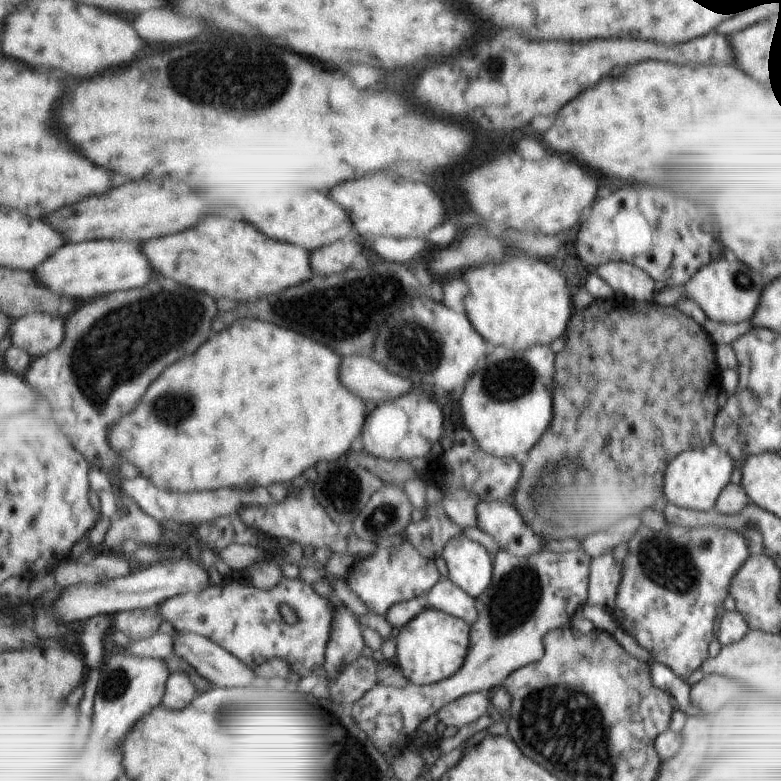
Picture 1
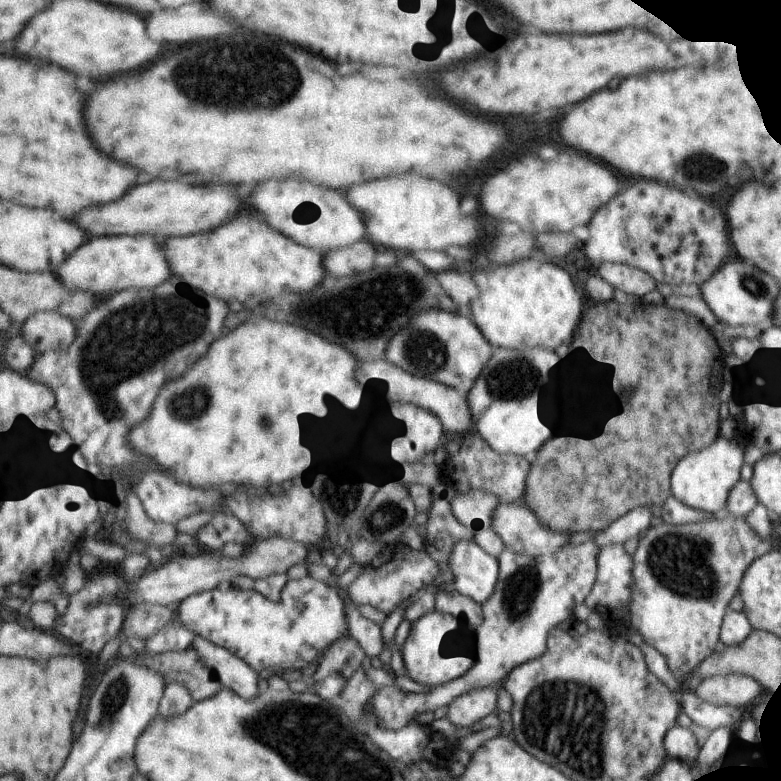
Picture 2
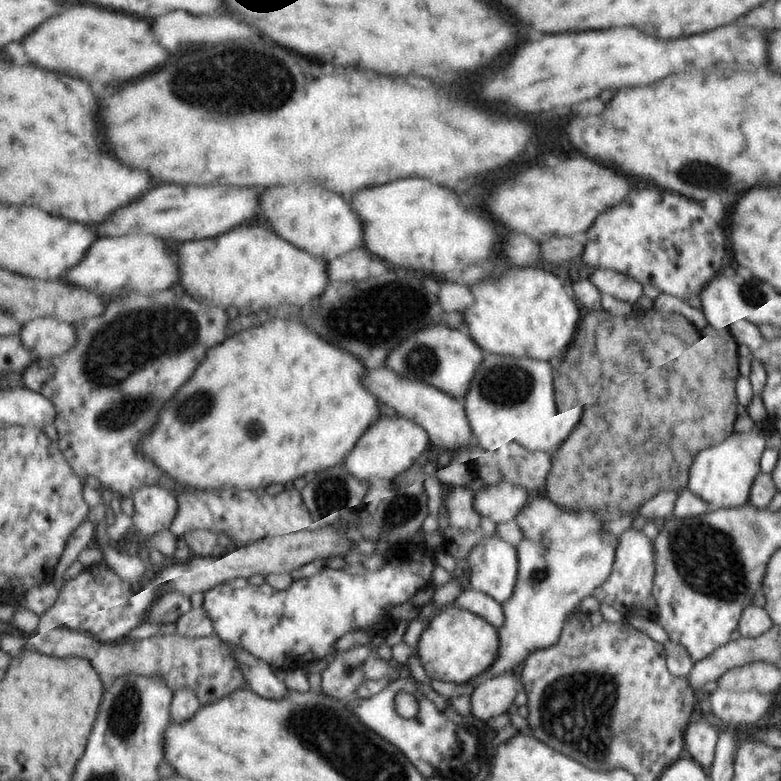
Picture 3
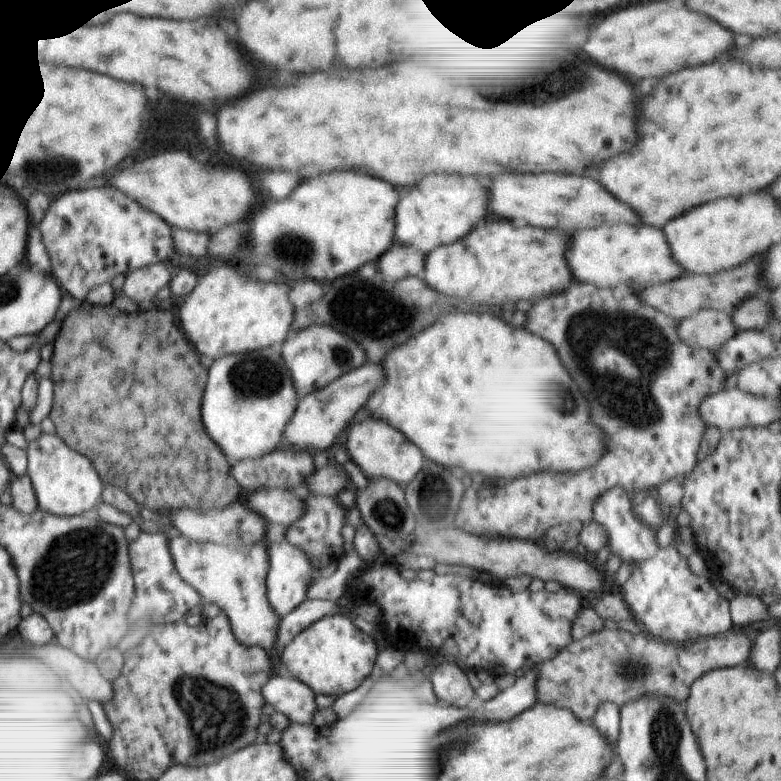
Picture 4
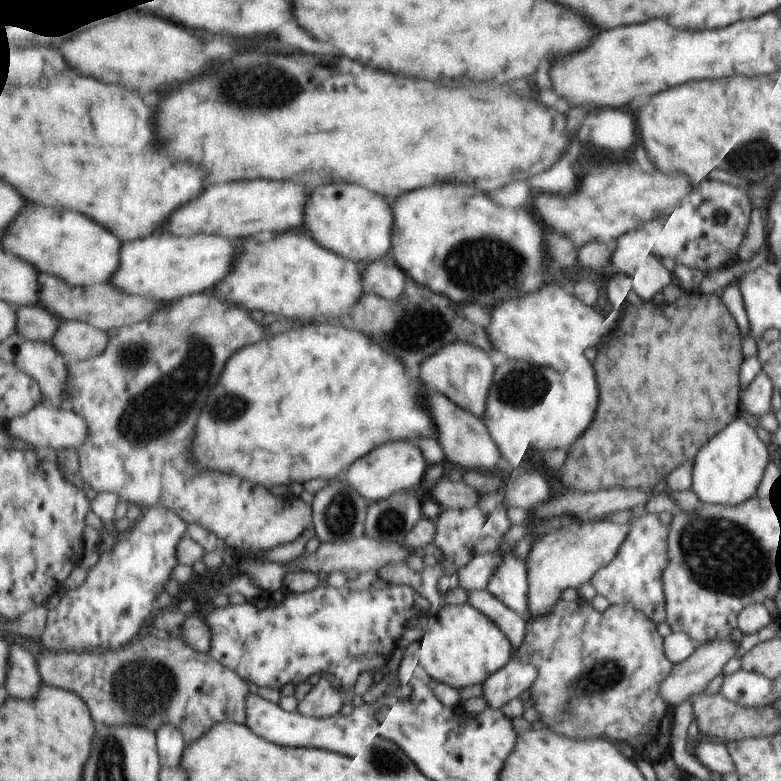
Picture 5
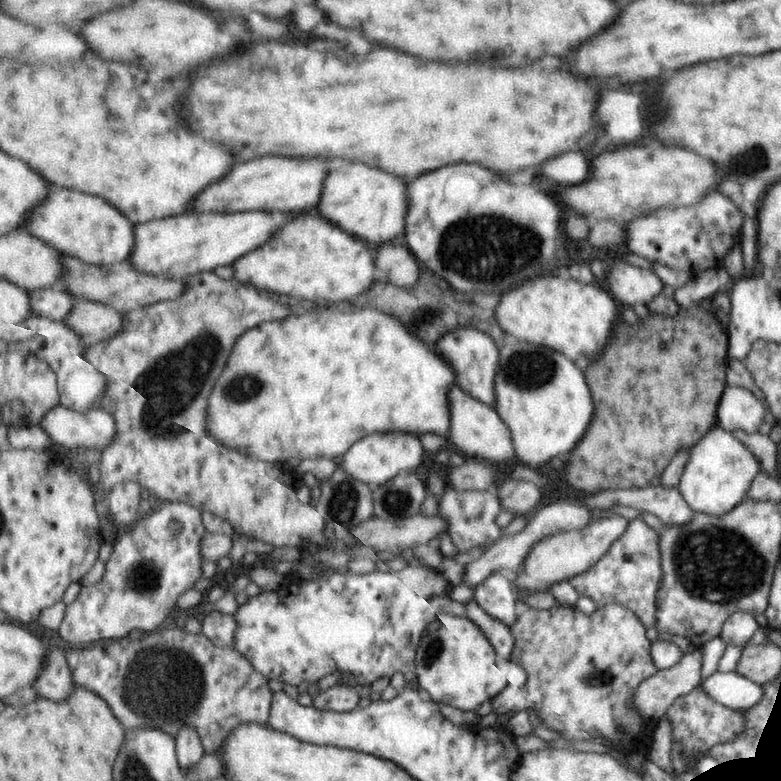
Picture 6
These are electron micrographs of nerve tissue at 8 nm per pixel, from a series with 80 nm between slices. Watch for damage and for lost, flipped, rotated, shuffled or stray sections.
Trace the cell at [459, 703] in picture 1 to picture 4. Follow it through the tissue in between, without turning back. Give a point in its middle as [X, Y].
[290, 696]

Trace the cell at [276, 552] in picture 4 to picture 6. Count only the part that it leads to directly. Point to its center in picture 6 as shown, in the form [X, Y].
[495, 595]

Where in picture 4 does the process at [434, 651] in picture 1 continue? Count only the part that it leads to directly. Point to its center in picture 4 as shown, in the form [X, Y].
[333, 656]

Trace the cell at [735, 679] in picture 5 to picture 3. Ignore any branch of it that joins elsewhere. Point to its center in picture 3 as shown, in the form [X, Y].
[742, 708]

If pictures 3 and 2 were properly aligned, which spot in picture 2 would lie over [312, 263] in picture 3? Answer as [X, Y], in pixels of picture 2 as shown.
[325, 257]

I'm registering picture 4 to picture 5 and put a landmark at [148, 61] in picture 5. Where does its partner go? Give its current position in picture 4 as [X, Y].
[624, 48]

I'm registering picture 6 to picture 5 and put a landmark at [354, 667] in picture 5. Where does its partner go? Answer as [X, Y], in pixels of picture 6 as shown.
[371, 660]

